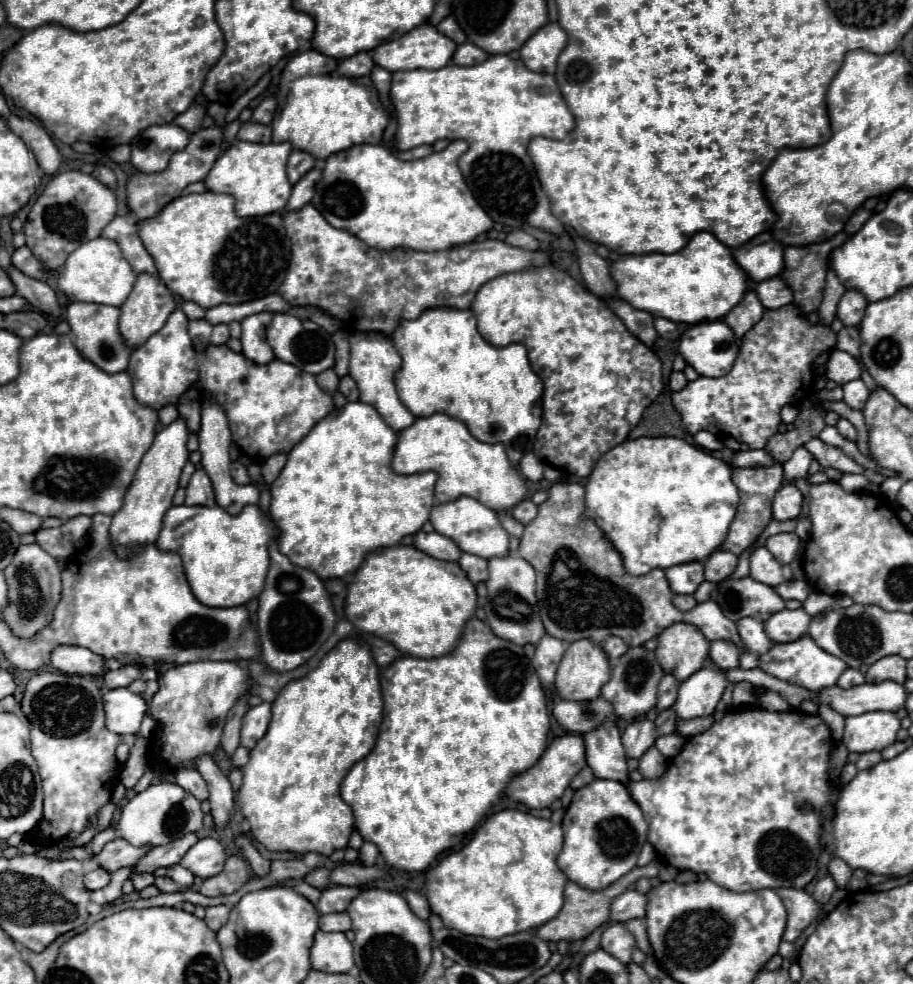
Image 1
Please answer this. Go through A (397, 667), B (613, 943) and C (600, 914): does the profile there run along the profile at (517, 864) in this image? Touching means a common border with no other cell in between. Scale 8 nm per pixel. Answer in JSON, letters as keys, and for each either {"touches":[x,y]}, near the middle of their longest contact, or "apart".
{"A":{"touches":[458,847]},"B":"apart","C":{"touches":[559,910]}}

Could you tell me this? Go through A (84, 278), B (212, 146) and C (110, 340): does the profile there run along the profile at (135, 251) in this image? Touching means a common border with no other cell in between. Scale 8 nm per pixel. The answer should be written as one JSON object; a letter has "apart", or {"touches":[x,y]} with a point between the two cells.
{"A":{"touches":[121,252]},"B":{"touches":[132,218]},"C":"apart"}

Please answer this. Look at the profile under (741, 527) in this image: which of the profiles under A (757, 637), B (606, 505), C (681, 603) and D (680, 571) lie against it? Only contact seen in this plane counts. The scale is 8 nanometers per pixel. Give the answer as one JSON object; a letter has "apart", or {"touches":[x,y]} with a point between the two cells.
{"A":"apart","B":{"touches":[737,505]},"C":"apart","D":"apart"}

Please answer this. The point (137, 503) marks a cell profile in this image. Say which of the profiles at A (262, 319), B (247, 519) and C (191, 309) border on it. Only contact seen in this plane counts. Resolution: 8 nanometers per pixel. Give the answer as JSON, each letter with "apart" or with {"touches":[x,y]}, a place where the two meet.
{"A":"apart","B":{"touches":[161,524]},"C":"apart"}

